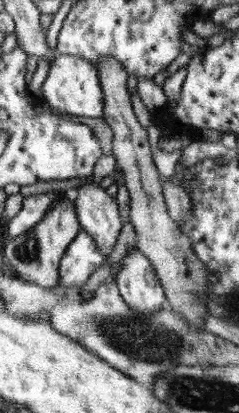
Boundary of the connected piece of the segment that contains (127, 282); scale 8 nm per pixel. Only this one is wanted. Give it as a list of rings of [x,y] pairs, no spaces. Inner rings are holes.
[[[136,246],[131,252],[127,252],[127,255],[125,255],[122,260],[123,265],[116,274],[115,279],[123,301],[125,301],[132,310],[135,310],[137,314],[145,317],[159,312],[163,307],[166,296],[163,285],[161,285],[157,273],[155,273],[151,261],[149,261]]]

